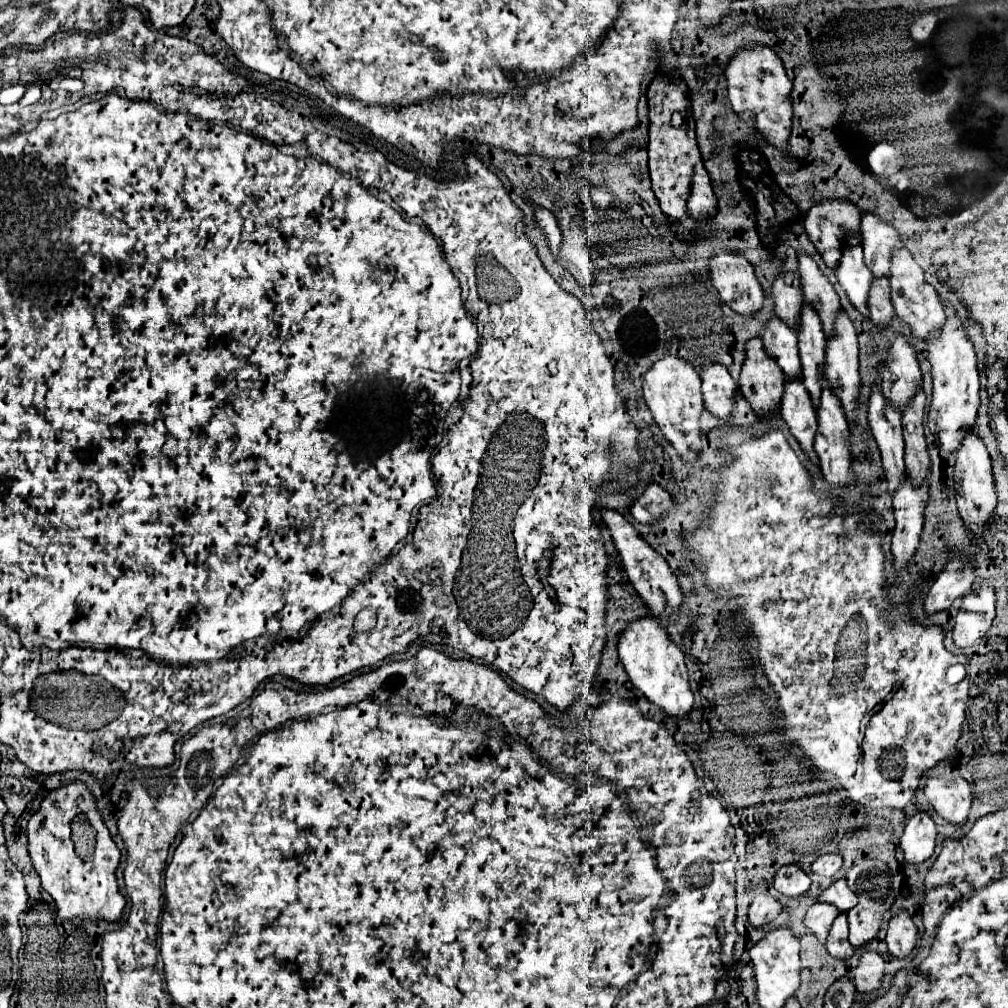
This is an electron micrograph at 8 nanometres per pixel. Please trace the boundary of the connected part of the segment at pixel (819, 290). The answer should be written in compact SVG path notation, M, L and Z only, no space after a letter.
M799 252L797 260L799 260L799 276L801 276L801 288L803 288L805 300L817 310L823 322L823 330L829 336L829 332L833 330L835 314L841 310L839 296L833 290L833 284L817 268L815 260L809 254Z

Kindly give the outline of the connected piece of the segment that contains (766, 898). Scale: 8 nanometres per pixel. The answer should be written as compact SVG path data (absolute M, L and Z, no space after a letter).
M759 894L753 898L749 906L749 922L753 926L761 926L771 922L781 912L781 902L771 894Z

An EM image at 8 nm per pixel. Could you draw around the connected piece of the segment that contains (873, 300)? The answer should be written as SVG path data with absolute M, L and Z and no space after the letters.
M885 276L873 278L869 298L867 298L867 308L869 308L869 318L873 320L875 326L885 326L895 314L889 296L889 280Z

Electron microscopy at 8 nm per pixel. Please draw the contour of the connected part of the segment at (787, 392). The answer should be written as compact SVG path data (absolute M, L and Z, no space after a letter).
M787 378L781 396L781 416L787 422L791 434L799 440L801 448L809 454L809 458L817 462L817 454L813 452L813 438L817 432L815 408L809 392L803 386L803 378Z

